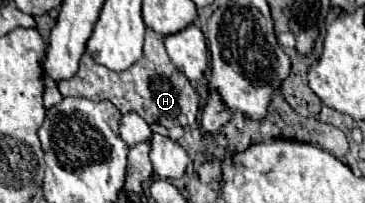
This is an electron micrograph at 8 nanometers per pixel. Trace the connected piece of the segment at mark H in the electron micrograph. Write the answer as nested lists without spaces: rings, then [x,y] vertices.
[[[146,28],[144,56],[124,72],[112,72],[96,64],[88,54],[82,56],[78,72],[70,80],[60,80],[58,90],[62,96],[78,96],[86,100],[110,100],[122,114],[136,112],[148,124],[160,124],[166,128],[190,126],[196,122],[200,96],[194,84],[172,64],[164,48],[164,36]]]

